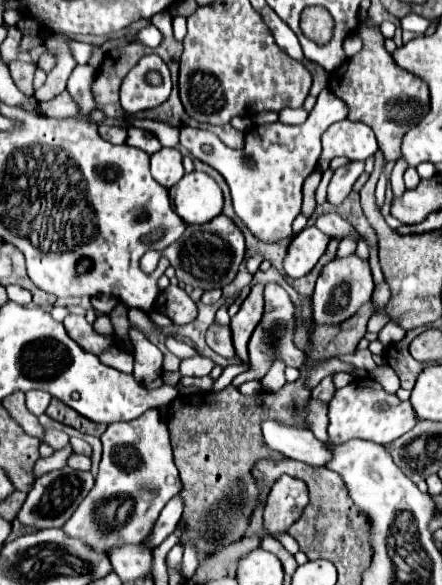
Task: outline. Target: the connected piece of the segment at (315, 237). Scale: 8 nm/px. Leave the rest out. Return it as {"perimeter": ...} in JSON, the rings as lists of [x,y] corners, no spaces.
{"perimeter":[[[311,226],[297,234],[287,250],[283,268],[289,278],[301,278],[313,270],[317,260],[325,254],[331,236],[323,234],[319,228]]]}

